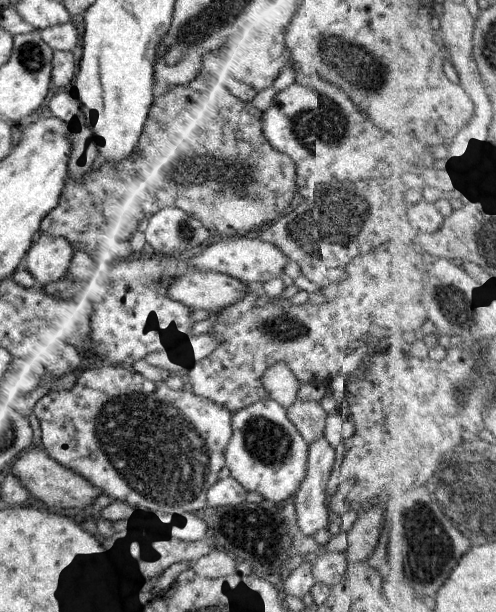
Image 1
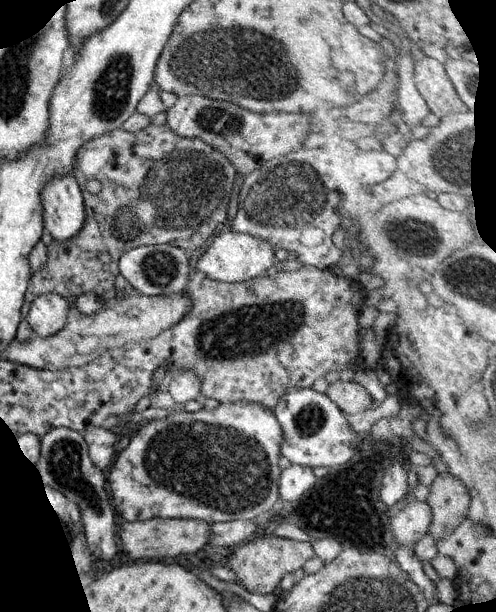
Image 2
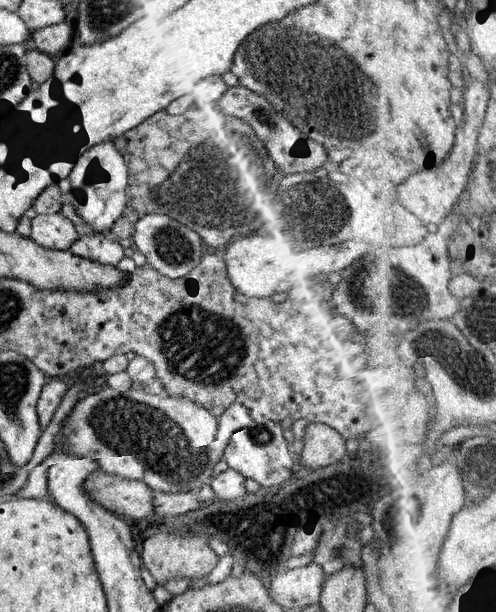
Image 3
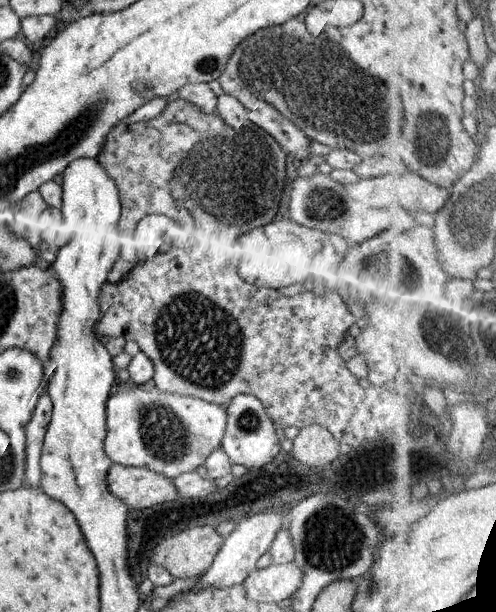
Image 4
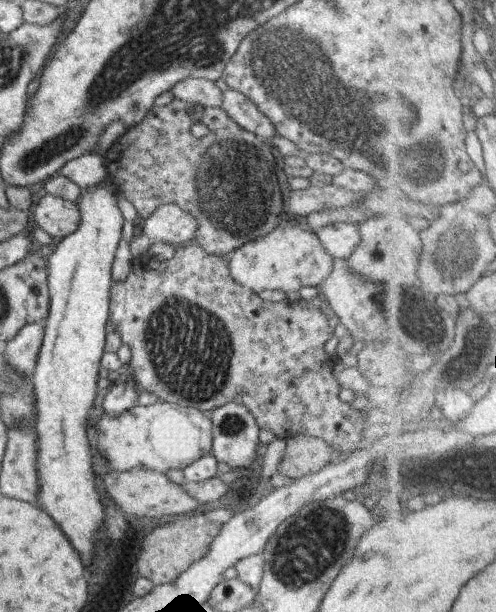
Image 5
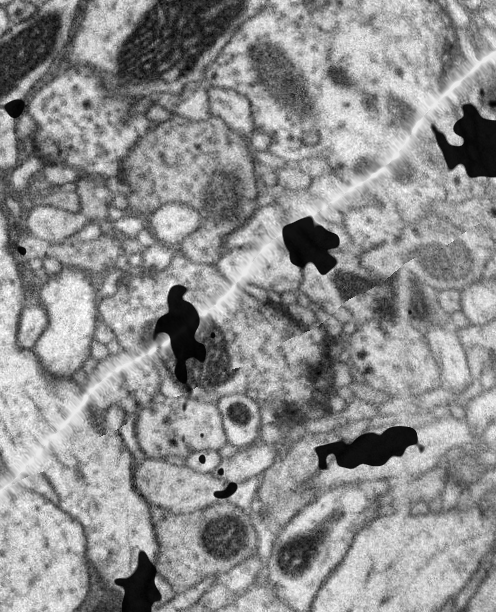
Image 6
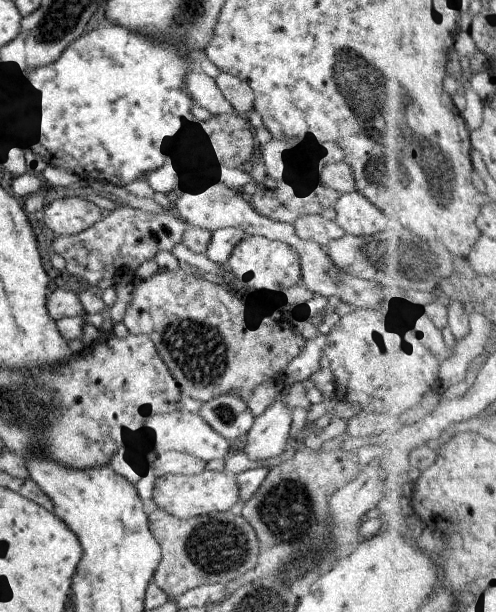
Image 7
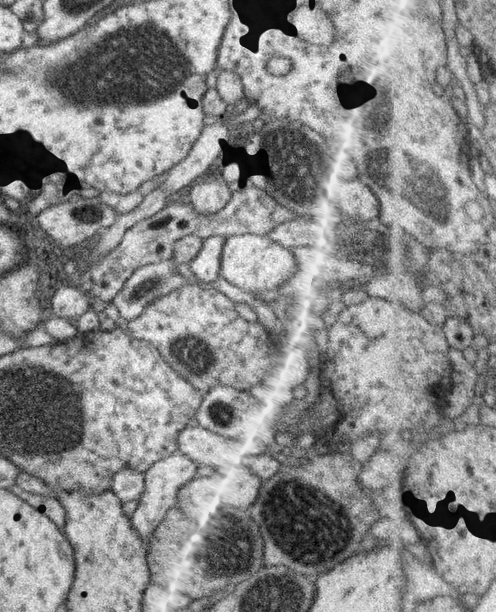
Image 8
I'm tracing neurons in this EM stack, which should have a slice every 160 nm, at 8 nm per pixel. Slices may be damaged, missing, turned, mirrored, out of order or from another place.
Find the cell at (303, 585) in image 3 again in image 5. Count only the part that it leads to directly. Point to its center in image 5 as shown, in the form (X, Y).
(230, 596)

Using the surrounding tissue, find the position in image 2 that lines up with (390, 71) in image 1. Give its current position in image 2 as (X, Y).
(288, 47)

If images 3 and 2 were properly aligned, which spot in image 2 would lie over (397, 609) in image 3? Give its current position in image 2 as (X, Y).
(494, 527)

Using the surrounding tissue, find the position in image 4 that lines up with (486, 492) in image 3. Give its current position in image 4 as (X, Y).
(490, 492)

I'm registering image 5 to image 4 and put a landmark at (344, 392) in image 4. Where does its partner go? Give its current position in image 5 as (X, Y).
(335, 398)

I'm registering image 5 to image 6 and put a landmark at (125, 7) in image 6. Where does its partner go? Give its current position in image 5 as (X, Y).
(135, 0)

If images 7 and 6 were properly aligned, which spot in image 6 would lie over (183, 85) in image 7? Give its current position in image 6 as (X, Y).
(173, 92)

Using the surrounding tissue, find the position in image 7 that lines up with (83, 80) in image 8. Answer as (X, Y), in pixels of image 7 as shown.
(85, 74)

